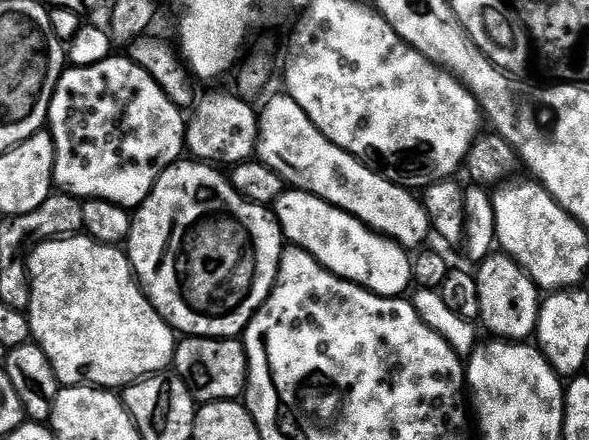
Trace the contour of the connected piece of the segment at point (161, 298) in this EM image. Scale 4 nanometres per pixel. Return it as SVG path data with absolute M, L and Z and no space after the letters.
M179 160L174 163L174 165L170 166L165 170L165 172L160 175L160 177L156 180L156 184L152 188L152 192L145 200L142 201L142 205L137 207L133 211L132 217L130 219L130 237L128 241L125 243L124 249L127 254L130 256L130 267L134 270L134 277L138 280L138 285L142 287L142 290L145 292L147 298L149 298L150 303L153 304L154 307L160 312L160 316L162 319L167 322L177 332L182 336L193 336L195 338L238 338L239 336L245 335L246 325L252 320L252 316L258 309L262 307L264 304L264 300L267 296L272 292L272 288L274 287L274 281L276 280L276 276L278 275L278 269L280 268L280 260L282 259L282 251L284 249L284 235L282 232L282 225L278 222L277 218L274 216L273 209L267 208L265 206L259 206L256 202L250 202L244 196L240 196L236 192L236 188L230 182L229 177L225 173L221 174L221 169L215 168L213 165L207 164L201 160L189 160L190 162L186 162L187 160Z

